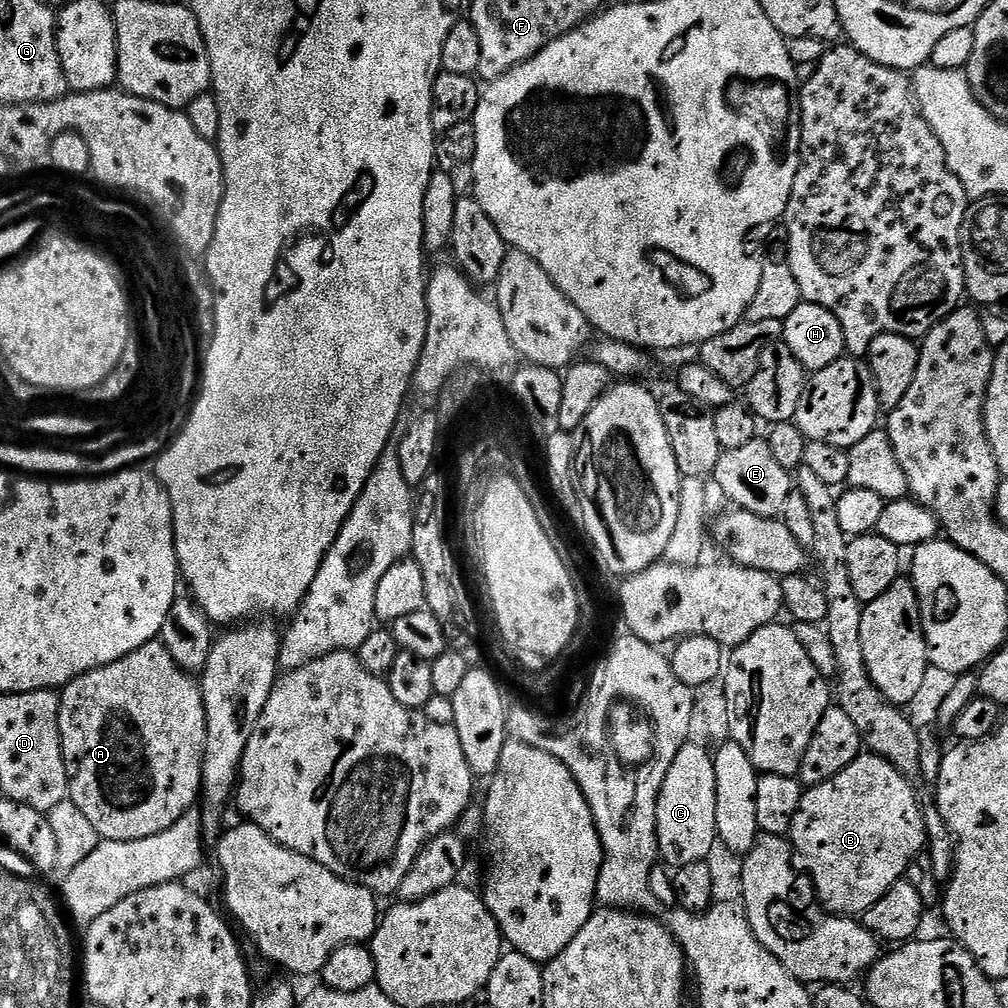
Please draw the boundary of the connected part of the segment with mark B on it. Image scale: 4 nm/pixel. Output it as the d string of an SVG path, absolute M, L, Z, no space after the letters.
M861 754L857 760L850 762L850 766L846 766L846 770L842 770L842 774L830 778L830 782L811 785L801 795L800 805L794 814L790 843L793 853L798 857L799 863L802 865L803 871L805 868L809 872L805 873L810 877L813 886L816 887L816 897L823 904L824 911L831 912L837 916L859 917L866 910L870 910L870 906L874 906L874 902L878 902L878 898L882 898L882 894L886 894L886 890L890 890L890 886L894 886L899 880L907 877L909 866L925 851L928 843L928 831L926 830L926 822L924 821L922 800L916 797L916 792L912 789L912 784L913 781L898 771L886 758L871 754Z

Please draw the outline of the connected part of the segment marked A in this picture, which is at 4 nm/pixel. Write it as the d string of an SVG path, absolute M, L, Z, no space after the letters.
M159 639L64 685L58 726L68 771L68 795L101 838L118 842L150 838L150 834L170 830L182 814L197 807L206 750L204 695L197 677L182 671Z

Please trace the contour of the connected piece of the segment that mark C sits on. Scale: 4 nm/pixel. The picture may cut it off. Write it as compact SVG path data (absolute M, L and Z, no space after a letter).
M689 742L674 754L674 762L670 762L670 770L666 770L666 778L658 794L656 807L656 843L658 856L672 867L679 870L699 860L706 860L710 848L714 846L716 835L716 819L714 818L714 802L716 801L716 783L714 782L713 753L704 749L700 742Z

